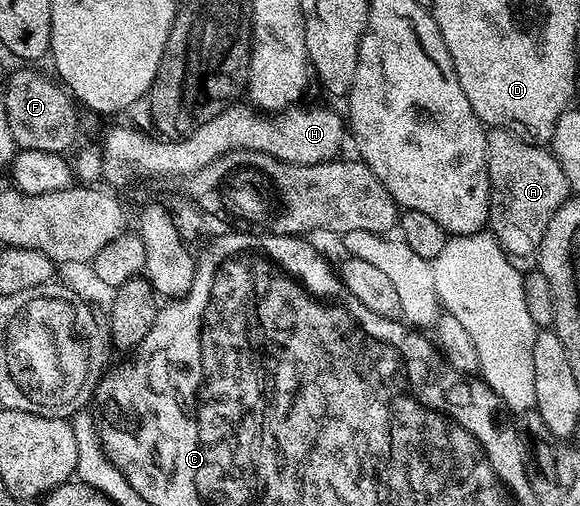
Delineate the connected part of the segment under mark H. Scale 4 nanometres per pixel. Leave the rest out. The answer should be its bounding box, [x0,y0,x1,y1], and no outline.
[72,101,348,183]

